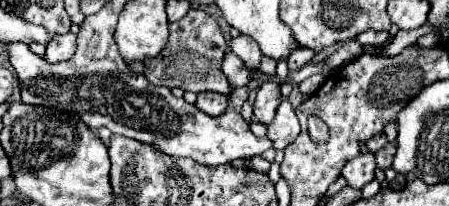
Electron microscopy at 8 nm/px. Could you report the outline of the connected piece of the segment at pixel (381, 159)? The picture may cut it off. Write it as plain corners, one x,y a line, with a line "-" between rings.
386,143
378,153
376,153
376,165
380,169
388,169
394,161
394,155
396,155
396,145
394,143

